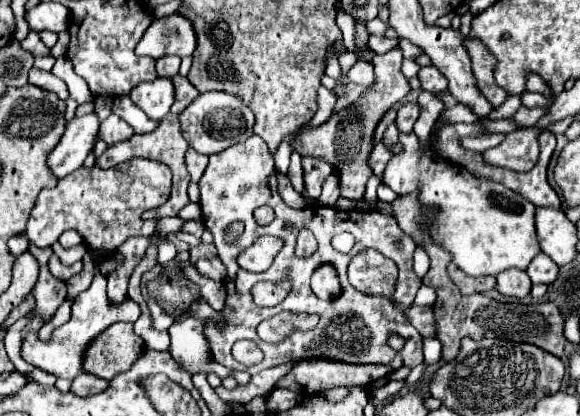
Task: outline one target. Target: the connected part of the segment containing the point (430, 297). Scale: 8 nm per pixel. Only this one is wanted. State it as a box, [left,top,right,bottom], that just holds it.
[414,284,437,307]

